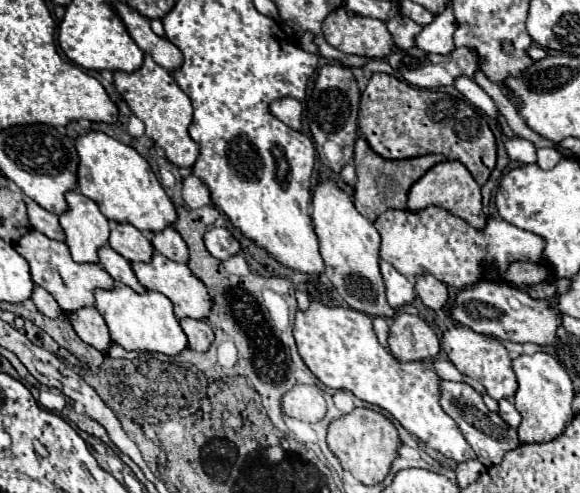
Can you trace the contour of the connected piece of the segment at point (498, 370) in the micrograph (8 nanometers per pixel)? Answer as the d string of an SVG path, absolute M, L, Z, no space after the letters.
M451 327L443 333L441 347L447 353L447 357L451 359L451 363L465 377L481 383L485 387L485 393L491 395L493 399L497 399L497 401L511 399L517 393L517 379L515 379L515 373L511 367L511 357L499 339L483 335L483 333L475 333L469 327Z

